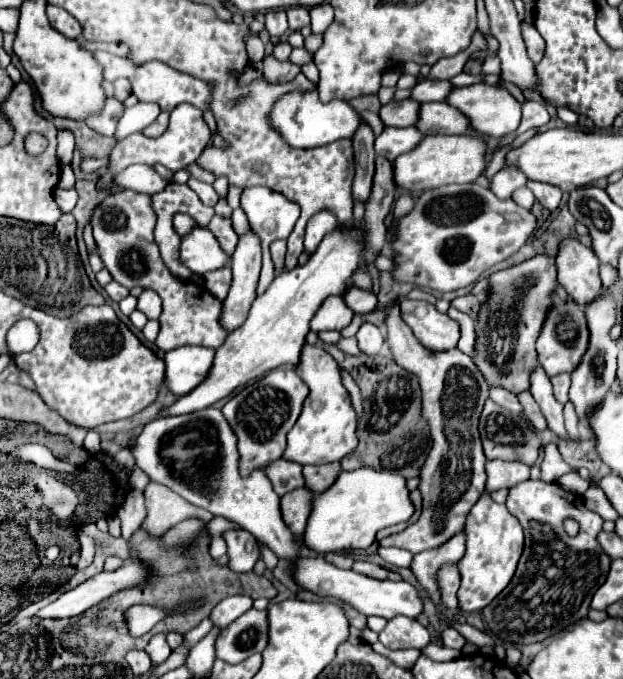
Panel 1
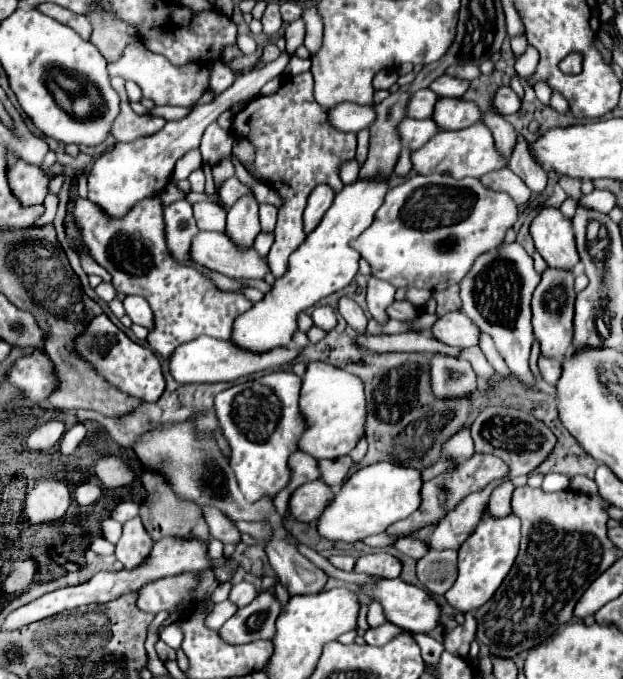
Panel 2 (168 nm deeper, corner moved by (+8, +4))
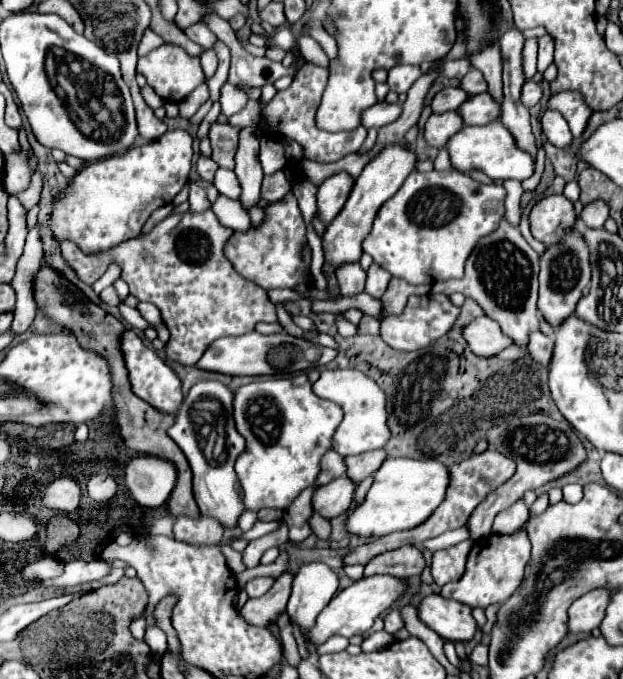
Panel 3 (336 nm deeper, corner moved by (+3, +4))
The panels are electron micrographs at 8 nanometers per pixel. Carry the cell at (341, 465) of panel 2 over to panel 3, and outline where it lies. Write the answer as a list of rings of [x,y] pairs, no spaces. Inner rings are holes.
[[[383,448],[365,452],[365,454],[359,454],[359,456],[347,456],[345,458],[347,476],[355,482],[361,482],[367,476],[373,476],[379,470],[379,466],[383,464],[385,458],[387,458],[387,452]]]

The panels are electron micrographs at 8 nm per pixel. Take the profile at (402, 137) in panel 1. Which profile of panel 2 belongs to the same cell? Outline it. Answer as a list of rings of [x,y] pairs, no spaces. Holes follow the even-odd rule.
[[[404,118],[398,124],[396,132],[398,132],[400,140],[402,140],[402,146],[406,146],[410,150],[418,150],[418,148],[422,148],[438,132],[438,126],[430,118],[426,118],[426,120]]]

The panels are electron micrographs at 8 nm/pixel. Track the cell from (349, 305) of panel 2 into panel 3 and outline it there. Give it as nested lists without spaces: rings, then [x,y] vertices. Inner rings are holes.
[[[359,262],[353,264],[343,264],[337,268],[337,280],[343,296],[355,296],[363,290],[365,286],[365,270],[361,268]]]

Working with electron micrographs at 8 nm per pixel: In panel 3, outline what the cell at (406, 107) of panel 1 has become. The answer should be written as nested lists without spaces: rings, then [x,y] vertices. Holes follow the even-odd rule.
[[[443,88],[441,92],[435,94],[431,108],[433,112],[447,112],[447,110],[457,110],[469,96],[461,88]]]

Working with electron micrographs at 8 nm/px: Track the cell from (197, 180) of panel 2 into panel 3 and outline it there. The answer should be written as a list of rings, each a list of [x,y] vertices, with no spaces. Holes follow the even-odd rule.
[[[201,156],[199,162],[197,162],[197,176],[203,178],[203,180],[207,180],[207,182],[211,182],[213,176],[215,176],[215,172],[217,172],[217,168],[219,166],[209,156]]]

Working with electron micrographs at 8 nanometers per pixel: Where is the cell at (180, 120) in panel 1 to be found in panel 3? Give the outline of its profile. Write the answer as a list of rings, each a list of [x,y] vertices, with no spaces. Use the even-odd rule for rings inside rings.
[[[173,130],[157,138],[155,142],[147,146],[135,146],[129,152],[121,156],[111,156],[99,162],[93,162],[85,166],[69,186],[65,186],[59,194],[53,196],[53,210],[49,214],[51,222],[51,234],[61,244],[65,240],[71,240],[77,244],[77,248],[83,254],[99,254],[105,250],[115,248],[115,244],[121,244],[125,240],[135,238],[151,212],[157,208],[173,202],[173,198],[181,192],[181,188],[187,184],[189,170],[191,170],[191,158],[193,158],[193,140],[189,132],[185,130]]]

